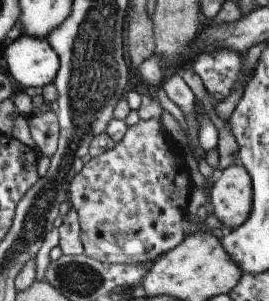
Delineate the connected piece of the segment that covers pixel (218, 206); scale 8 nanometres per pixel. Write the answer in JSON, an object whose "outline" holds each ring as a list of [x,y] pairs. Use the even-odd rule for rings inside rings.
{"outline":[[[241,164],[224,168],[209,189],[216,218],[227,228],[241,226],[251,212],[251,178]]]}

